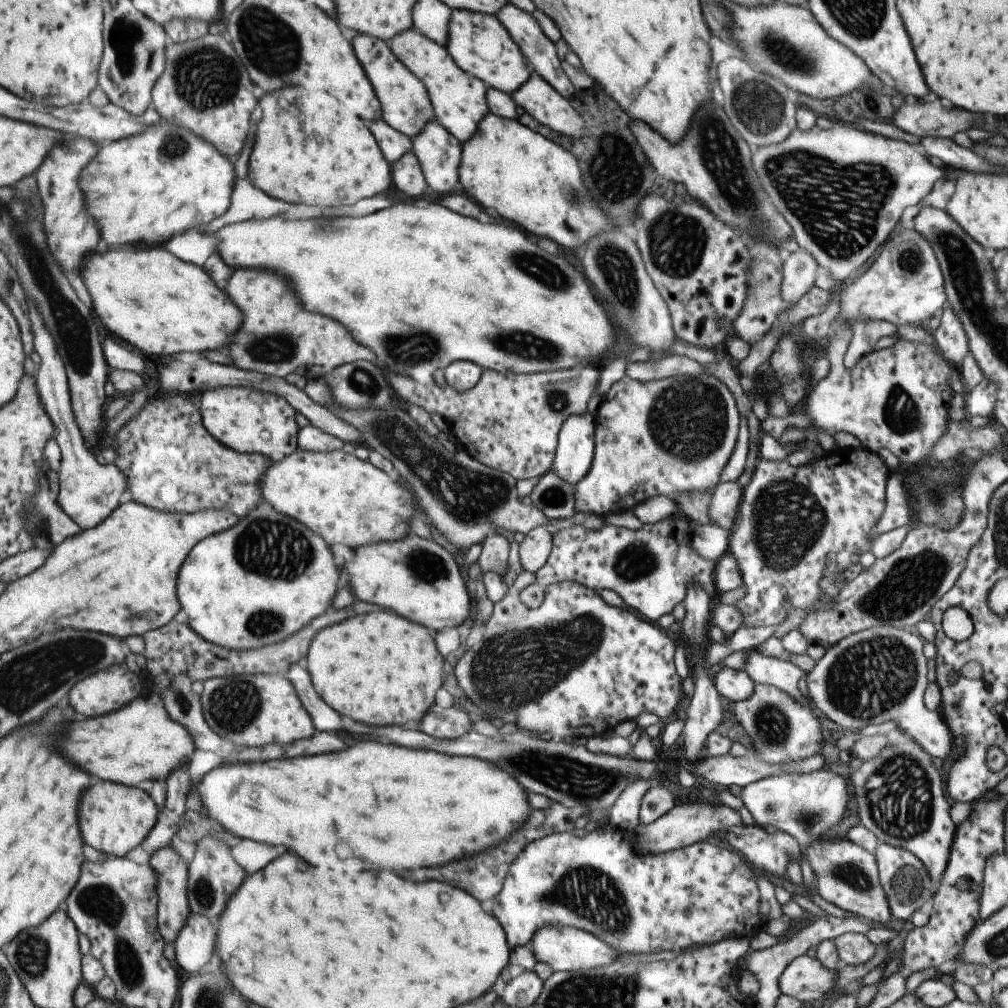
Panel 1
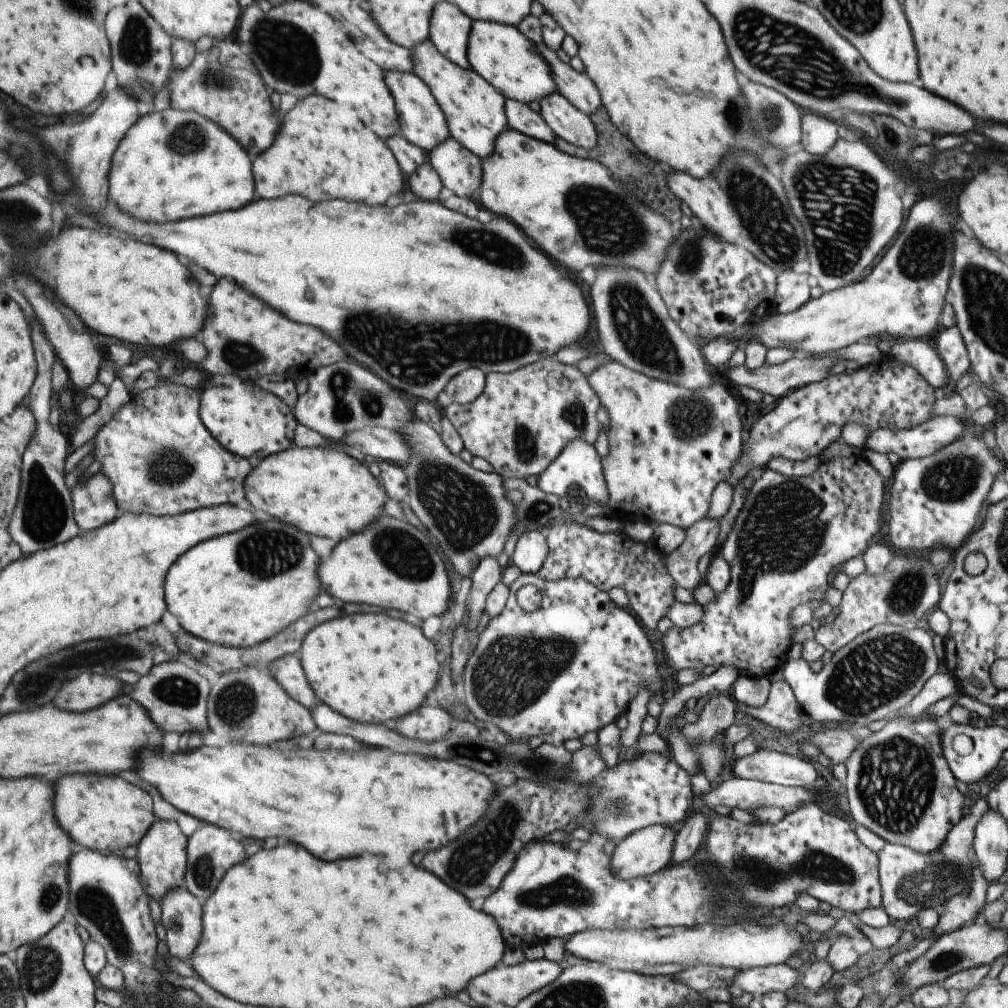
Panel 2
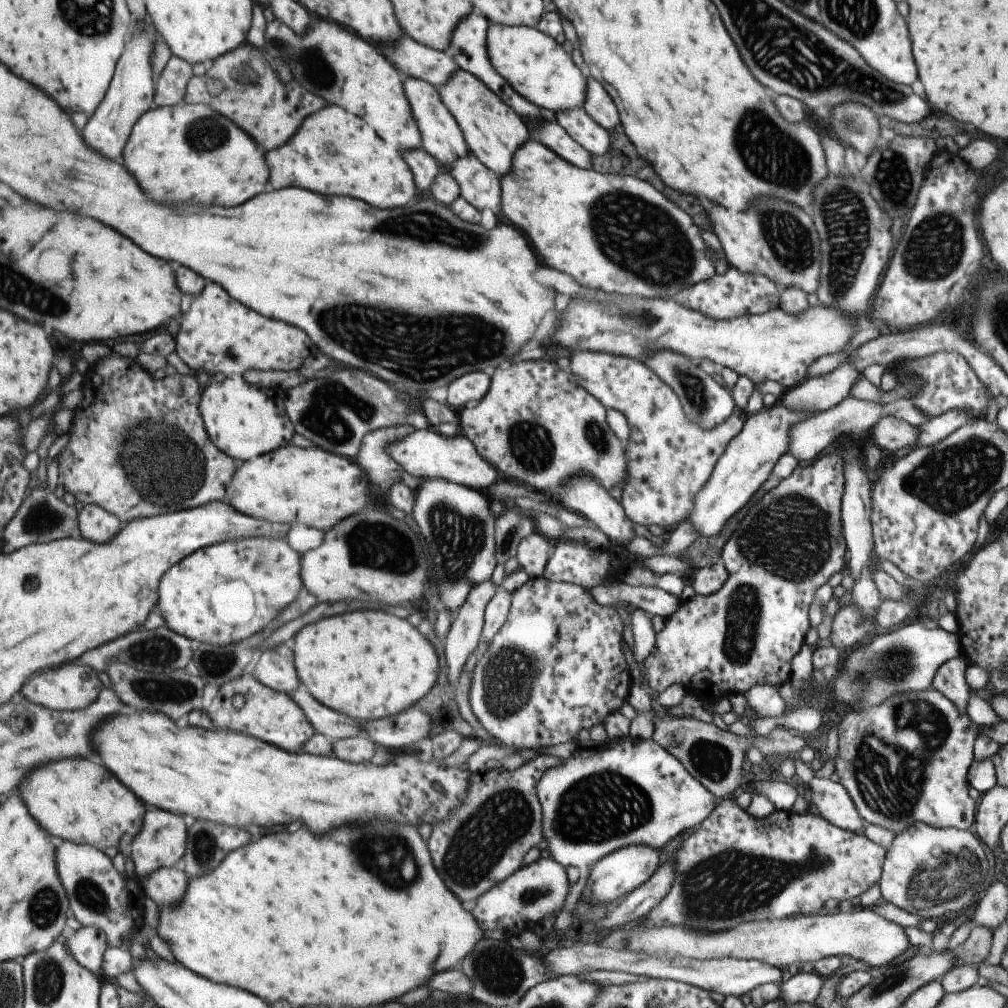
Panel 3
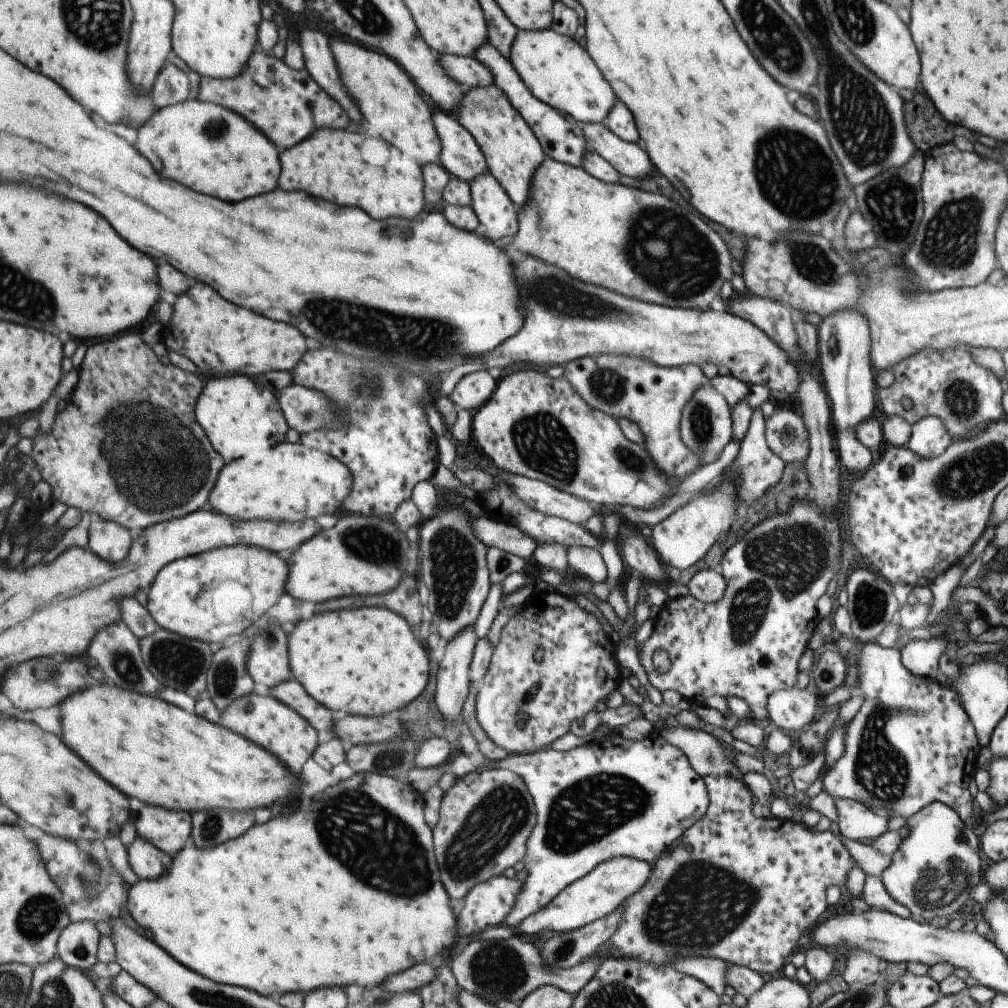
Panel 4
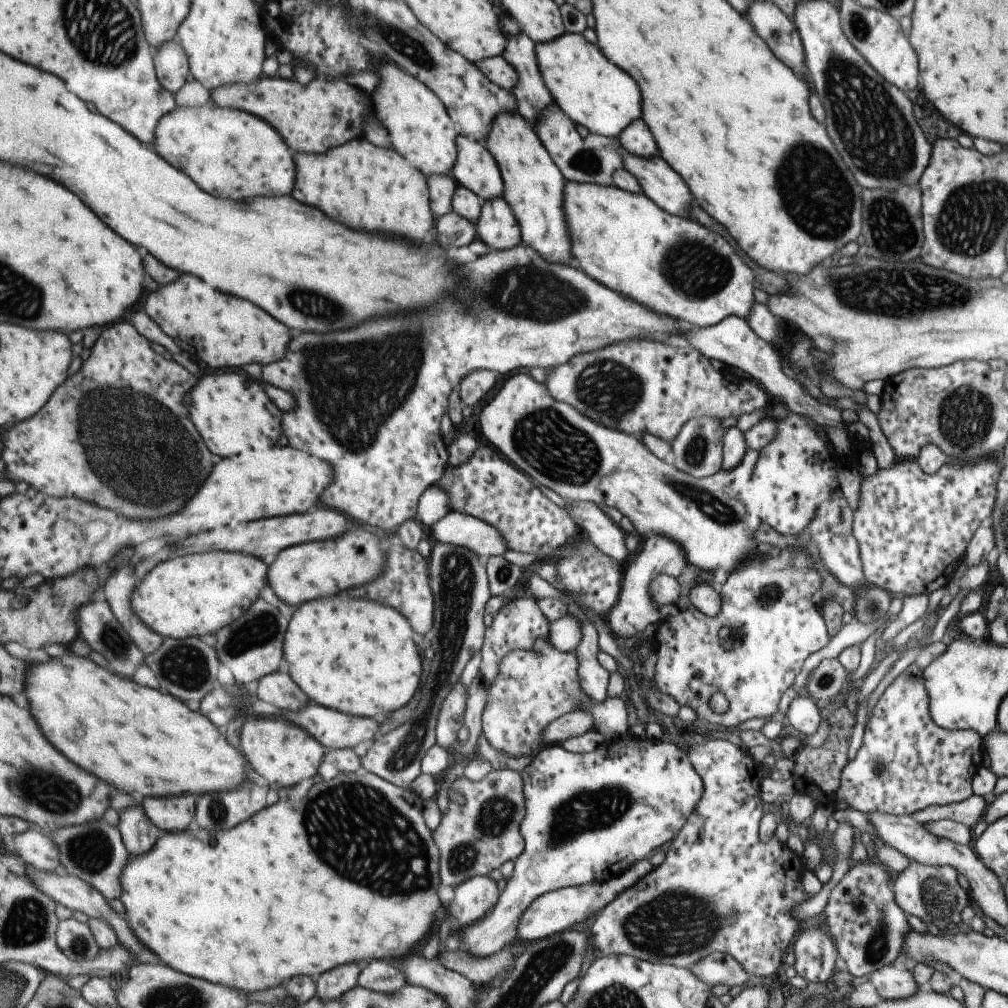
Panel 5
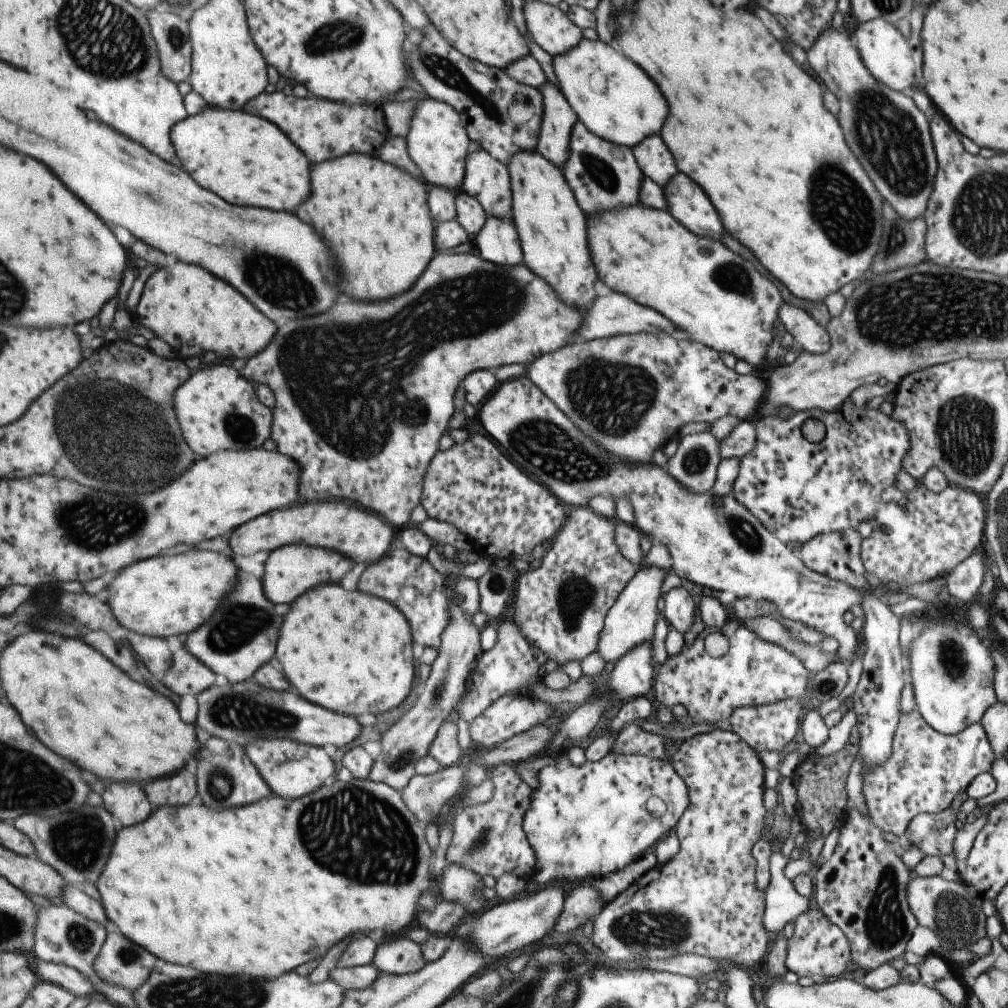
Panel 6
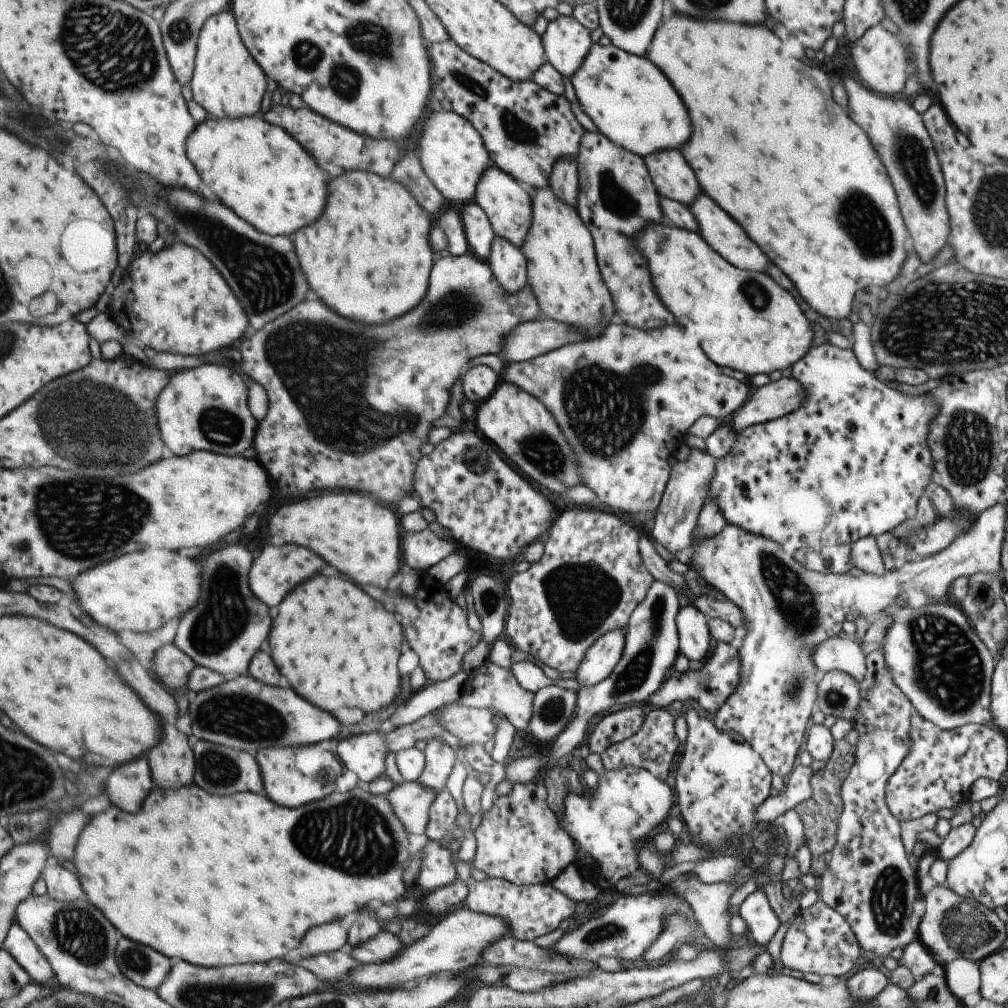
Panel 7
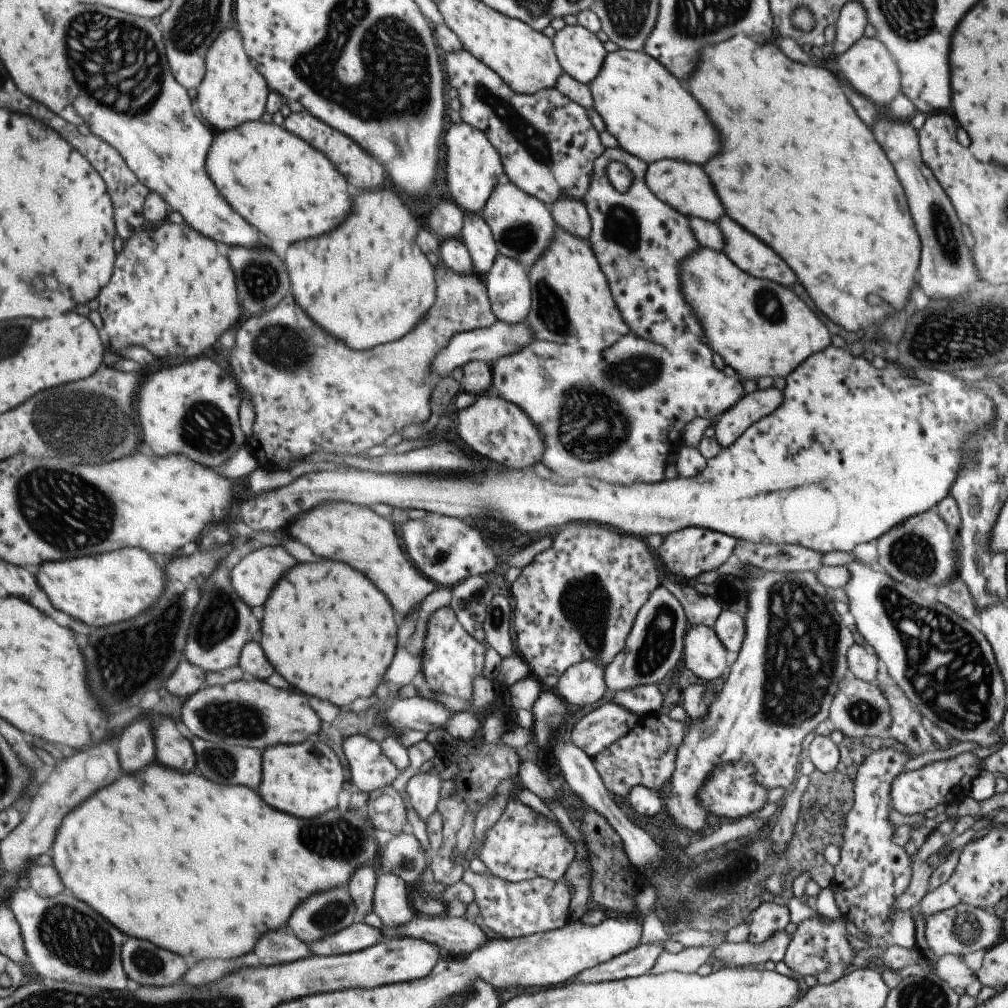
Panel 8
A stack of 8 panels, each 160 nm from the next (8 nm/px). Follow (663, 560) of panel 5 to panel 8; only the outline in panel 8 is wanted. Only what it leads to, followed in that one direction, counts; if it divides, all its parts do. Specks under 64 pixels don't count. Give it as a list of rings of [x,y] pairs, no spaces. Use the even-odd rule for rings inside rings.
[[[589,659],[569,665],[558,676],[555,694],[569,706],[591,706],[605,694],[604,668]]]

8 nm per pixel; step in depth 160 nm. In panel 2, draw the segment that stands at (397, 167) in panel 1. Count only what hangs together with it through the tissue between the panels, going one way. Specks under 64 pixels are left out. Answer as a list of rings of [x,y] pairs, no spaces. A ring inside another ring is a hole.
[[[427,160],[419,163],[419,166],[412,170],[412,173],[405,176],[405,188],[413,192],[417,198],[426,201],[437,201],[442,187],[437,173]]]

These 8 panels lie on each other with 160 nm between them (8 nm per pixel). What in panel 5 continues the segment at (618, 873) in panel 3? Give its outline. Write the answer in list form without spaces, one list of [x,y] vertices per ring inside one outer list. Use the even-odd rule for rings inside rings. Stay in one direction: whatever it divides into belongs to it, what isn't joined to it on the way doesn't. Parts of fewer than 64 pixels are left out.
[[[649,858],[632,862],[618,875],[604,881],[590,882],[589,884],[565,887],[554,891],[543,893],[530,904],[522,913],[517,923],[516,938],[520,940],[537,940],[543,937],[556,935],[564,930],[581,927],[586,924],[594,911],[600,911],[608,905],[620,892],[633,886],[640,878],[643,878],[653,867]]]

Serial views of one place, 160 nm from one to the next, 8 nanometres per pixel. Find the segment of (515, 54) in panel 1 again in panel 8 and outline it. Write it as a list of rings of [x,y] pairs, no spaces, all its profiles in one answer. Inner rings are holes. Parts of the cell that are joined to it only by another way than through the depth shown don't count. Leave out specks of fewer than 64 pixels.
[[[618,48],[606,52],[595,78],[585,86],[589,89],[593,110],[603,120],[604,130],[615,138],[618,146],[626,153],[646,162],[647,165],[659,158],[673,158],[699,164],[719,150],[717,132],[709,124],[701,106],[689,96],[689,92],[685,92],[685,88],[681,88],[681,84],[661,64],[657,64],[657,61],[647,56],[642,49],[628,51]]]

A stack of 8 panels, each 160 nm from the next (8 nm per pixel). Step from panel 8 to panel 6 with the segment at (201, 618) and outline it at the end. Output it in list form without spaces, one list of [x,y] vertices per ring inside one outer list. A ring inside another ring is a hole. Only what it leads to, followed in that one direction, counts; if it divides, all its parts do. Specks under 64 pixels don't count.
[[[239,572],[237,590],[221,598],[205,626],[201,624],[193,632],[185,634],[186,639],[181,648],[215,675],[224,676],[229,683],[244,682],[261,664],[274,661],[279,626],[281,616],[273,612],[273,604],[263,596],[259,582],[247,572]]]

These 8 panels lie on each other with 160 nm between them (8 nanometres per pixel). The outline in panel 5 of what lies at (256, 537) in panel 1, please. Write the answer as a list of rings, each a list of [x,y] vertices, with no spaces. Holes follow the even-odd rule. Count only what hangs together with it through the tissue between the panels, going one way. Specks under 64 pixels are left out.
[[[239,552],[189,554],[157,564],[138,584],[132,598],[136,615],[162,637],[184,639],[212,634],[243,614],[265,586],[267,566]]]

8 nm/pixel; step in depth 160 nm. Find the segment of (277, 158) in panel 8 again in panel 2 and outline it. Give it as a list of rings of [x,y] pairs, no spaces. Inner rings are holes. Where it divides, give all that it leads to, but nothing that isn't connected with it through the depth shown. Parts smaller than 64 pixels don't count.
[[[167,107],[162,111],[153,110],[151,113],[141,118],[135,125],[129,129],[123,141],[119,145],[117,152],[113,155],[113,170],[111,170],[111,200],[117,204],[117,208],[121,208],[123,212],[145,220],[145,222],[171,222],[171,220],[181,220],[181,218],[193,218],[193,216],[207,216],[213,212],[221,212],[221,210],[237,210],[245,204],[251,202],[251,194],[253,194],[253,176],[251,176],[251,164],[249,164],[248,154],[239,146],[239,143],[231,138],[226,132],[223,132],[219,126],[209,119],[205,119],[200,114],[193,111],[180,111]]]

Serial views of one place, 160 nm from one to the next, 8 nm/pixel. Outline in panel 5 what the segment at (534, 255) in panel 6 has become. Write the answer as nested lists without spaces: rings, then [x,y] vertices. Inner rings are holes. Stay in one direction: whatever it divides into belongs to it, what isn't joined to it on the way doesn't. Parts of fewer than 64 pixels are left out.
[[[511,109],[499,111],[488,124],[482,141],[492,154],[502,180],[503,200],[509,205],[520,228],[521,244],[531,246],[547,262],[569,260],[569,238],[562,211],[562,188],[565,182],[530,124]]]

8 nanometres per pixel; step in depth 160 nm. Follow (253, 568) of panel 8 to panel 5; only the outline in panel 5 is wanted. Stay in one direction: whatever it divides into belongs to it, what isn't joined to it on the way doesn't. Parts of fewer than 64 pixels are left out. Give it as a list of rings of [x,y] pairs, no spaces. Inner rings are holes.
[[[351,528],[351,530],[347,529],[345,534],[323,540],[323,542],[305,542],[305,544],[299,544],[299,546],[285,548],[285,550],[279,552],[275,562],[269,566],[269,586],[281,600],[285,600],[285,604],[297,606],[297,604],[309,602],[313,598],[329,598],[329,596],[343,592],[347,588],[367,584],[373,578],[379,577],[384,570],[386,552],[383,552],[383,548],[381,548],[383,538],[387,539],[383,533],[375,535],[365,528]]]

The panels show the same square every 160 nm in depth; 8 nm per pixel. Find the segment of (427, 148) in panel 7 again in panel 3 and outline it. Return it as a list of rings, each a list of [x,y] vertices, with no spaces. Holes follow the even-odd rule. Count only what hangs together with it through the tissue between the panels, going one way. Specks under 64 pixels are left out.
[[[313,18],[305,34],[295,34],[280,20],[266,22],[264,42],[258,49],[263,62],[275,72],[275,60],[289,66],[291,78],[307,92],[321,96],[329,104],[337,104],[357,118],[363,118],[375,134],[393,148],[411,150],[420,147],[417,123],[413,122],[409,103],[402,89],[403,77],[389,66],[389,62],[365,40],[347,32],[337,24]]]

